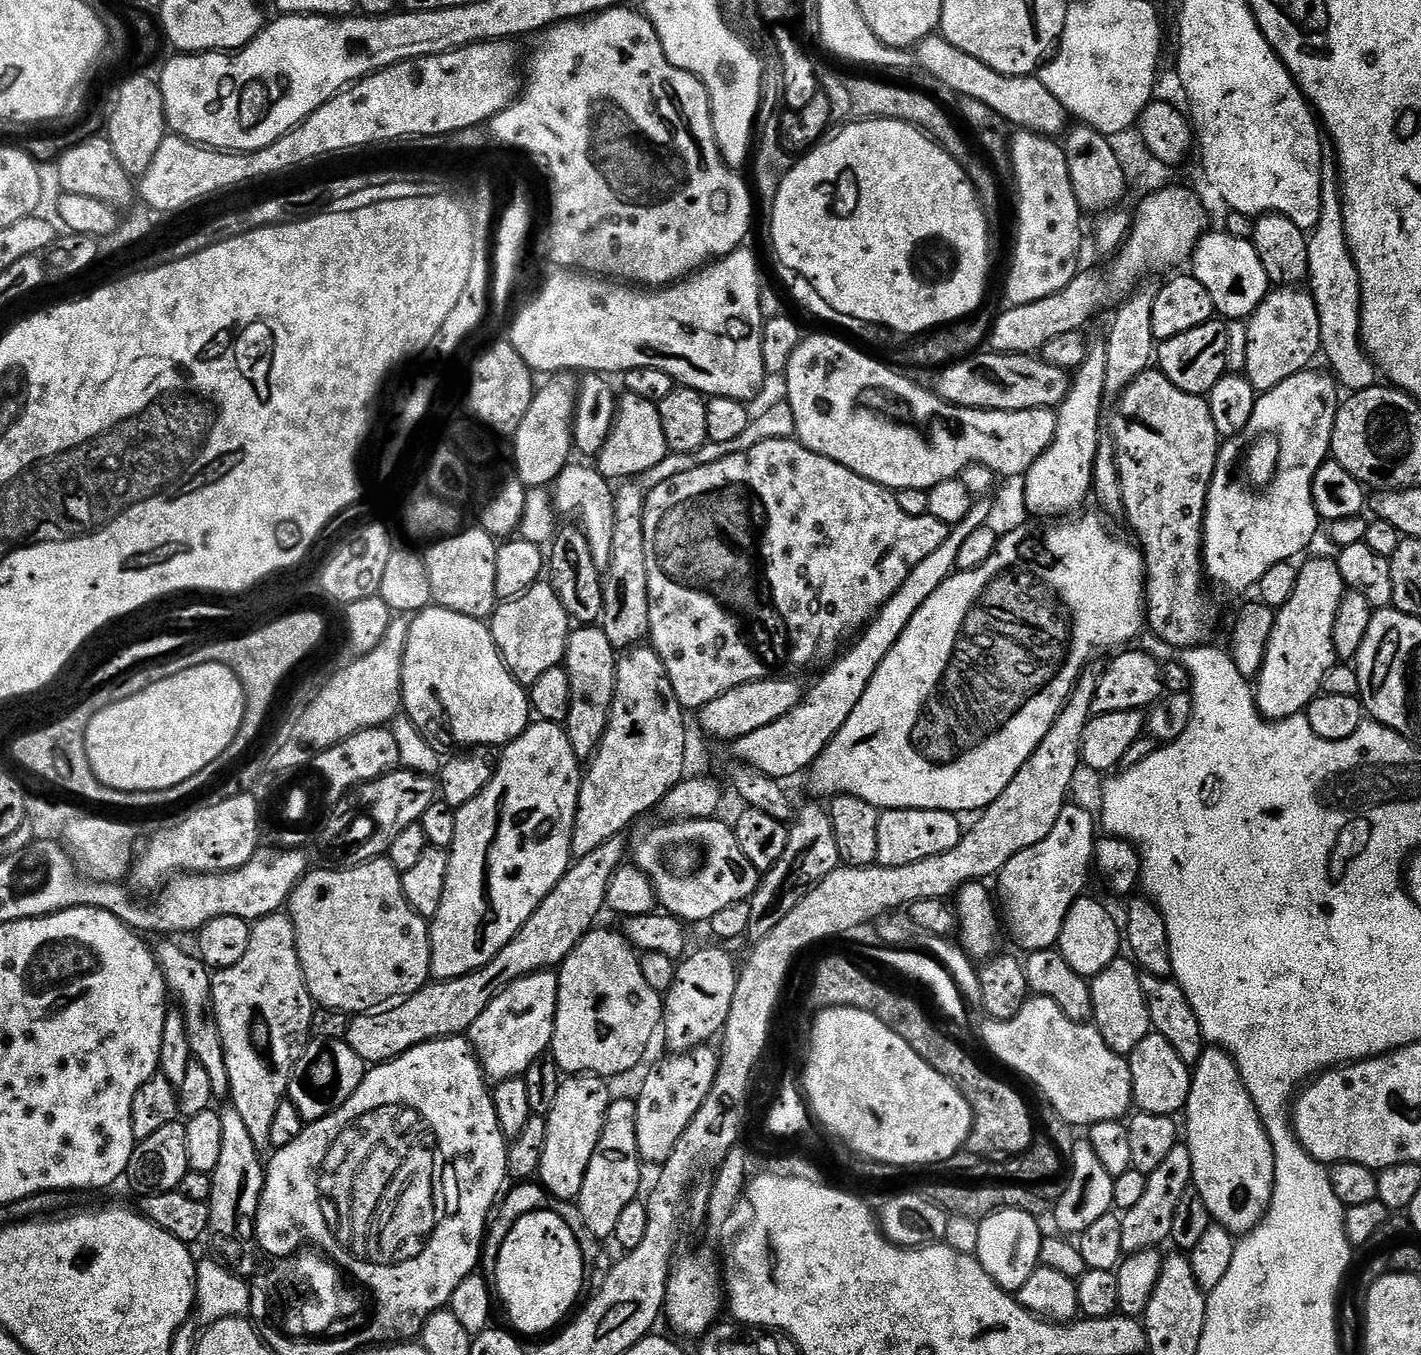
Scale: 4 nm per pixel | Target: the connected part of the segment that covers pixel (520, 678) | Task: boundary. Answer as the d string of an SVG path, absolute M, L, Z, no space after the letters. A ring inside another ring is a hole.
M537 582L518 598L497 603L496 611L490 617L490 627L504 665L519 684L530 686L538 682L546 670L563 665L570 618L562 602L558 602L558 594L551 583Z

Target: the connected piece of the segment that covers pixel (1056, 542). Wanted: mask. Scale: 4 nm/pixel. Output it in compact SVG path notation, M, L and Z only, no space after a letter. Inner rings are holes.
M1094 513L1080 515L1060 518L1055 522L1025 522L1018 525L1016 529L997 539L994 554L990 554L990 558L986 558L982 566L969 572L957 571L930 594L925 604L909 619L909 624L898 638L897 644L886 654L885 660L870 678L861 700L853 708L853 713L812 764L812 788L818 795L825 798L839 795L862 798L862 802L874 806L877 810L917 808L953 814L976 814L996 801L998 794L1002 794L1002 790L1010 786L1014 774L1018 774L1026 758L1034 754L1034 750L1048 733L1072 689L1076 687L1076 681L1089 667L1088 659L1095 652L1111 653L1121 646L1131 645L1128 643L1139 634L1140 628L1142 632L1146 624L1144 556L1139 547L1131 539L1119 540L1118 537L1111 536L1107 526Z

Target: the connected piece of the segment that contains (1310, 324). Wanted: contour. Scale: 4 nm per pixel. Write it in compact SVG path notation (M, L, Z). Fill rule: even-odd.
M1280 286L1246 320L1246 362L1243 375L1258 394L1274 390L1286 378L1305 371L1321 351L1318 310L1311 291L1296 286Z

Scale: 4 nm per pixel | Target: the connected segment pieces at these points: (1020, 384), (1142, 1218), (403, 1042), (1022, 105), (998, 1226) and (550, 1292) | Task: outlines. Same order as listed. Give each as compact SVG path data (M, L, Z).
M985 350L981 356L972 355L965 355L939 369L940 377L934 385L936 395L963 408L986 410L1055 409L1066 398L1069 373L1058 366L1050 366L1039 355L991 350Z
M1178 1142L1174 1149L1166 1154L1157 1170L1147 1173L1145 1190L1139 1202L1121 1215L1122 1248L1124 1253L1142 1252L1157 1247L1168 1240L1170 1225L1173 1222L1174 1209L1191 1187L1192 1163L1187 1145Z
M617 838L598 846L590 854L579 857L561 878L558 886L530 914L530 918L498 950L498 954L486 966L476 972L443 982L429 982L408 999L393 1003L383 1010L356 1014L349 1019L347 1041L350 1050L364 1060L365 1065L386 1064L395 1056L410 1051L428 1040L441 1040L444 1036L467 1033L468 1027L486 1010L486 1006L507 984L521 980L523 976L535 976L537 972L555 969L576 949L585 934L597 923L596 915L605 911L606 886L616 869L626 860L626 844Z
M942 34L930 35L915 45L914 60L918 68L920 64L922 71L929 72L942 87L956 92L957 97L978 98L978 102L986 102L990 110L998 110L1013 129L1037 132L1049 138L1059 137L1065 131L1065 108L1054 94L1046 90L1039 75L1003 76L978 58L955 48Z
M1002 1210L1001 1212L992 1212L979 1221L978 1230L978 1246L975 1257L980 1261L982 1270L986 1270L986 1274L990 1274L990 1278L1009 1294L1019 1293L1022 1286L1026 1286L1026 1278L1030 1278L1030 1274L1038 1267L1040 1263L1040 1241L1042 1239L1042 1231L1038 1225L1037 1217L1026 1214L1022 1210Z
M539 1210L518 1217L506 1238L500 1241L500 1252L494 1261L496 1267L494 1292L499 1303L500 1300L504 1303L504 1312L508 1315L509 1322L513 1324L511 1327L517 1333L525 1332L528 1336L540 1336L543 1332L550 1331L555 1324L563 1325L566 1320L564 1315L575 1306L576 1299L584 1288L584 1263L586 1257L580 1250L580 1243L574 1238L570 1226L566 1226L566 1222L555 1210Z

